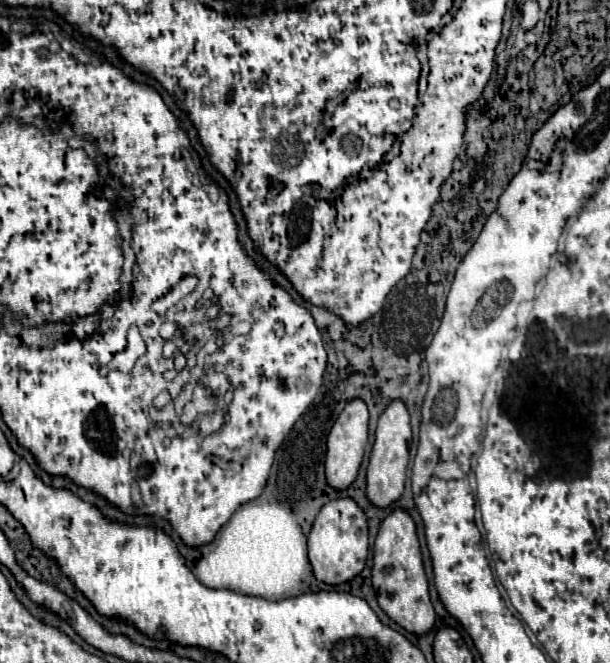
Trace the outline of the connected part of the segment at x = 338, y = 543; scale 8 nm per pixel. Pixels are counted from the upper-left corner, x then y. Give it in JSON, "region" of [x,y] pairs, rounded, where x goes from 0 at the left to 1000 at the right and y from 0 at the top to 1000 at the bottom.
{"region":[[[546,753],[536,762],[530,762],[503,810],[503,828],[520,876],[536,882],[556,882],[582,873],[598,855],[605,828],[602,783],[595,771],[585,765],[585,759],[579,753]]]}

